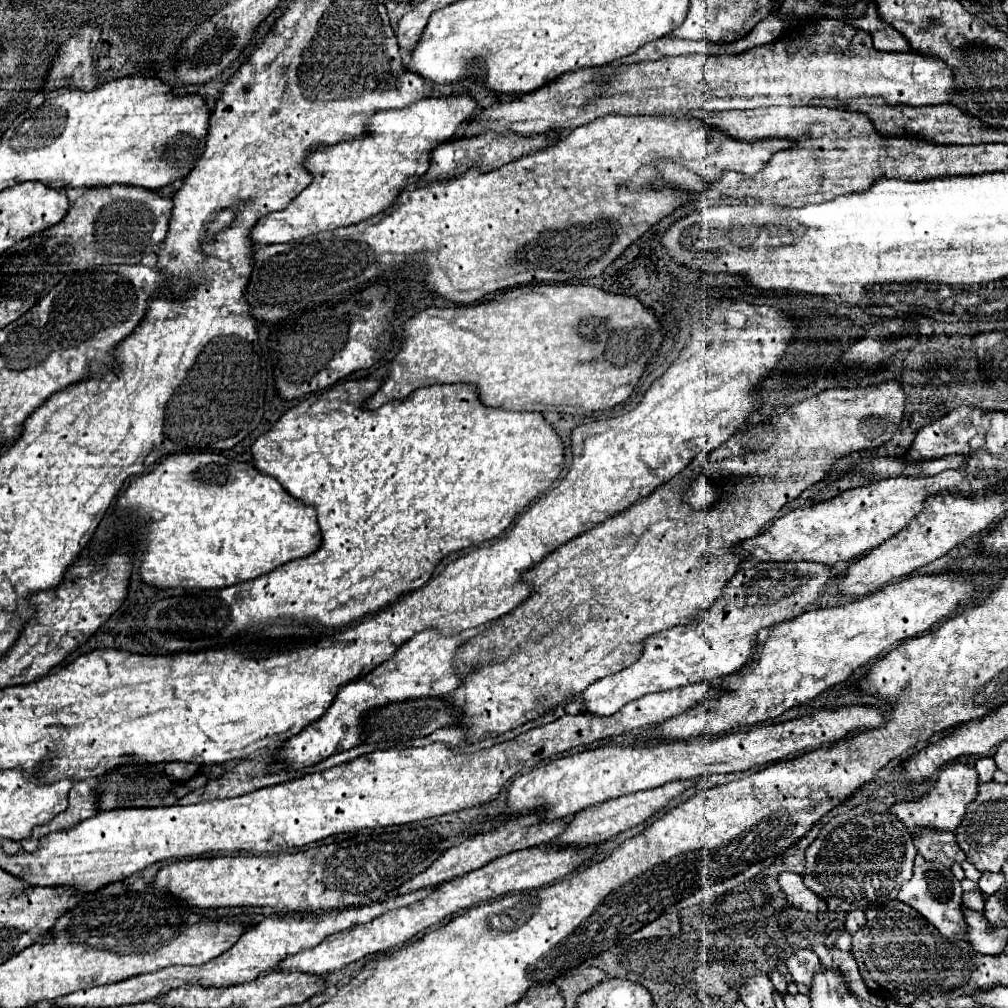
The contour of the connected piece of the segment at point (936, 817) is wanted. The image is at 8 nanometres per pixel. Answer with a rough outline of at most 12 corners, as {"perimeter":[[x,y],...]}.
{"perimeter":[[964,763],[940,771],[918,801],[894,813],[910,829],[956,831],[978,795],[978,775]]}

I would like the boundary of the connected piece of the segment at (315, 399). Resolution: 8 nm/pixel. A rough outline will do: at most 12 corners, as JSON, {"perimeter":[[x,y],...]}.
{"perimeter":[[338,383],[252,445],[316,553],[146,615],[154,653],[344,629],[564,469],[474,385]]}

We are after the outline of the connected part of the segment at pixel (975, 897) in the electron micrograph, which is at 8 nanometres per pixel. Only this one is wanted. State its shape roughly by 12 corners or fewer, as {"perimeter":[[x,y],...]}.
{"perimeter":[[978,891],[964,893],[962,907],[982,913],[984,901]]}

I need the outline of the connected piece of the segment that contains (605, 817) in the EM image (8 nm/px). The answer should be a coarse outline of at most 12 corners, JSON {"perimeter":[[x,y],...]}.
{"perimeter":[[704,777],[576,813],[554,845],[592,845],[640,825]]}

